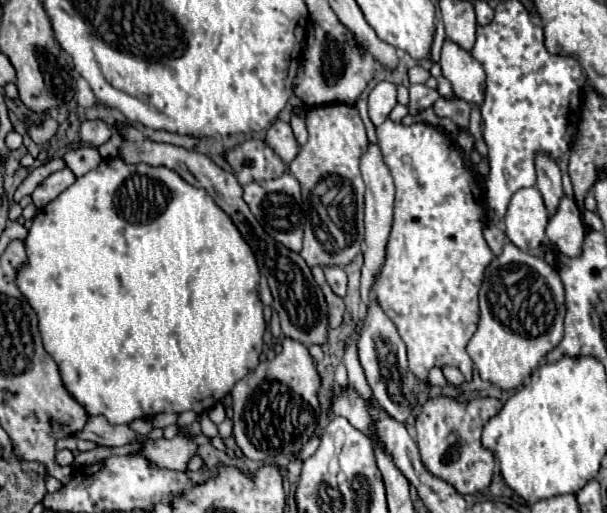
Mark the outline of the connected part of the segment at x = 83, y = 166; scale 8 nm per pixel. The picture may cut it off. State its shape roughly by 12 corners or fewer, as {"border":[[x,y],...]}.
{"border":[[79,146],[63,154],[65,166],[75,176],[97,168],[97,148]]}

